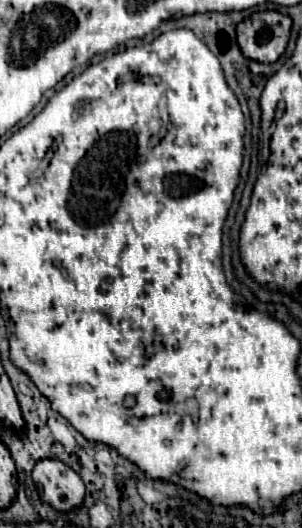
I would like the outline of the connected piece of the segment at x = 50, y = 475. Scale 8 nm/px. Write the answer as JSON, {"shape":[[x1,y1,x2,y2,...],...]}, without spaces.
{"shape":[[40,460,32,470,34,484,44,502,58,512,68,512,84,504,82,478,60,460]]}

